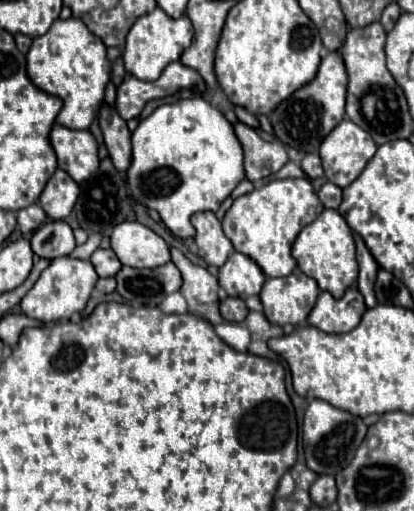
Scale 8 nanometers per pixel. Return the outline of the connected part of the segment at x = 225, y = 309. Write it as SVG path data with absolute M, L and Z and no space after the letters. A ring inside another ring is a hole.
M226 297L220 301L220 315L228 323L240 323L248 315L248 309L242 299L238 297Z

